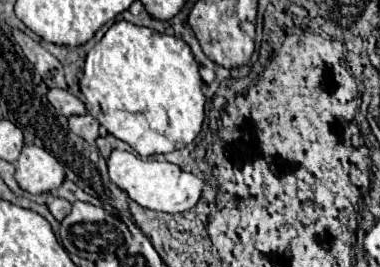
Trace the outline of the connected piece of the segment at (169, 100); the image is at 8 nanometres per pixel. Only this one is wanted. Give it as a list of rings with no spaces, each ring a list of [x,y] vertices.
[[[117,21],[109,27],[101,41],[87,53],[79,89],[85,95],[89,113],[117,139],[129,143],[141,157],[171,153],[187,147],[203,123],[205,95],[199,75],[199,63],[195,61],[189,45],[173,35],[157,33],[147,27],[133,25],[129,21]]]

